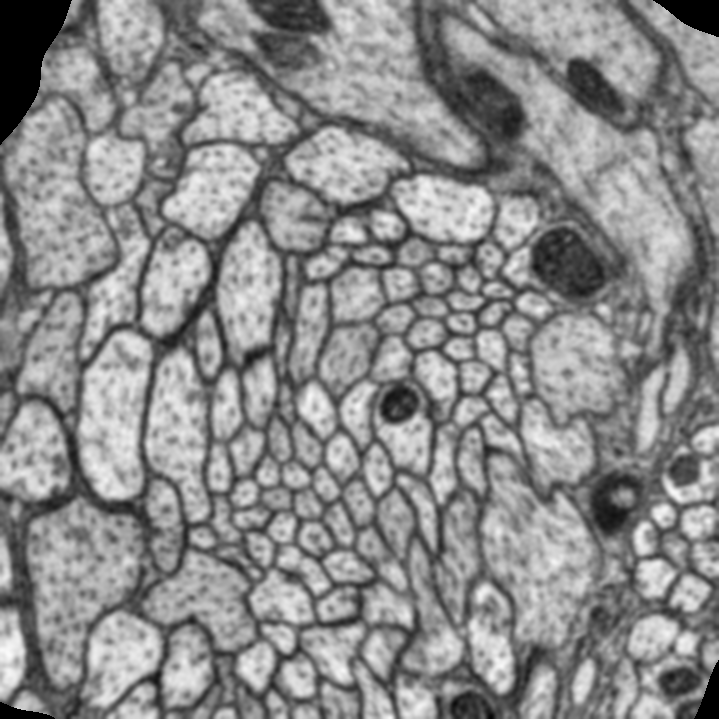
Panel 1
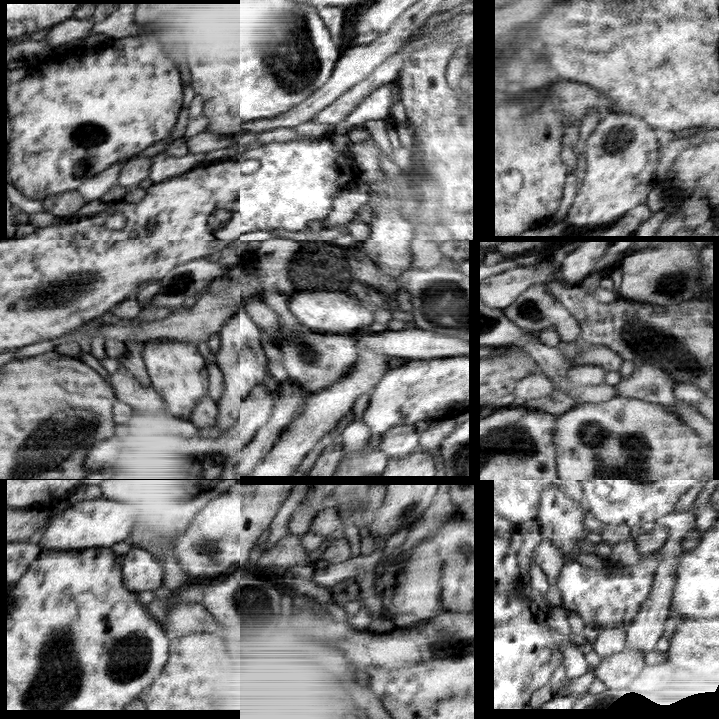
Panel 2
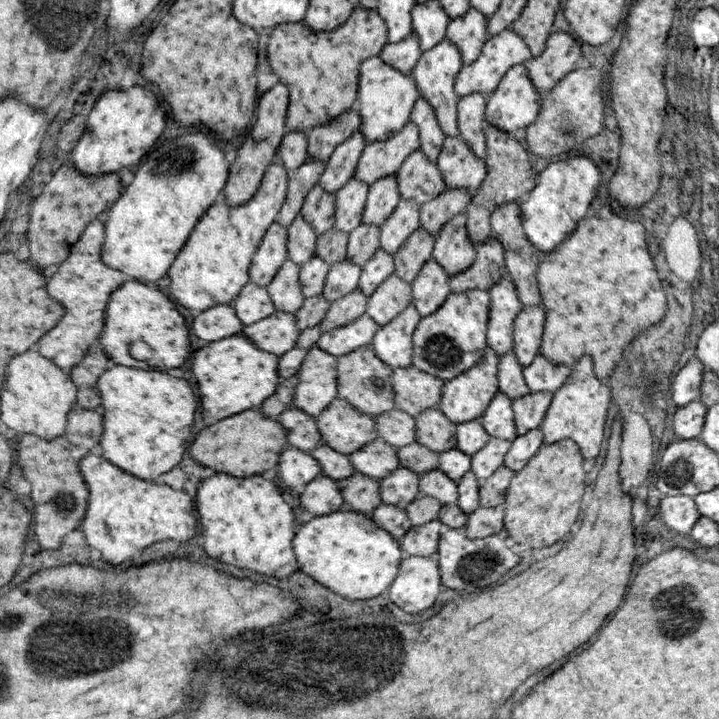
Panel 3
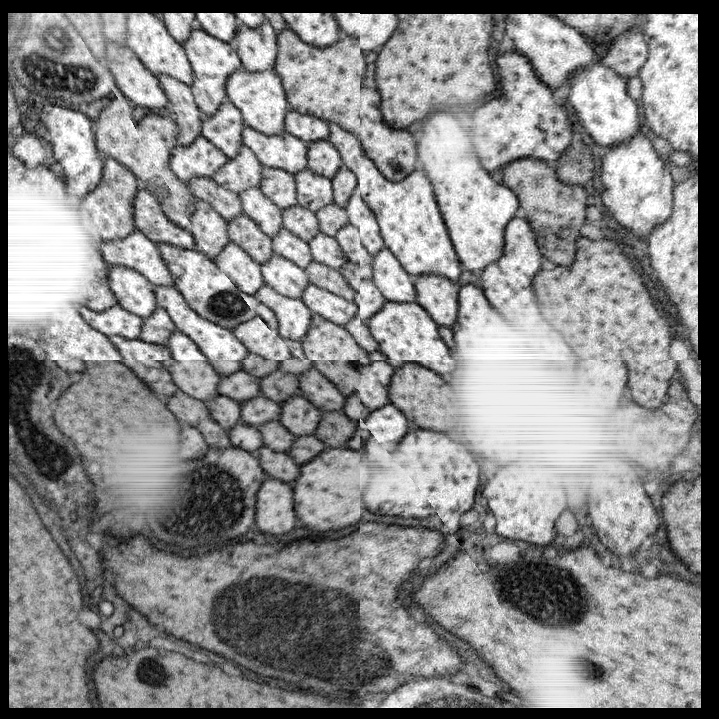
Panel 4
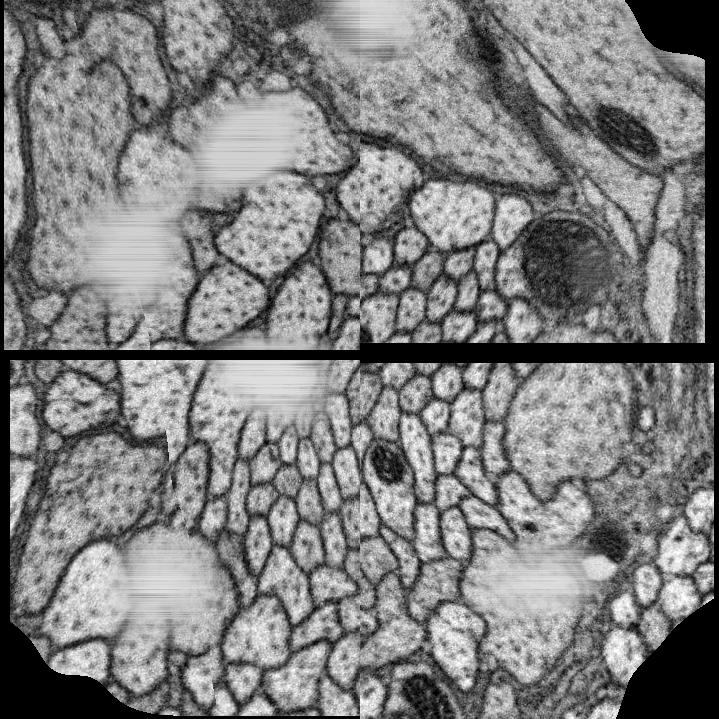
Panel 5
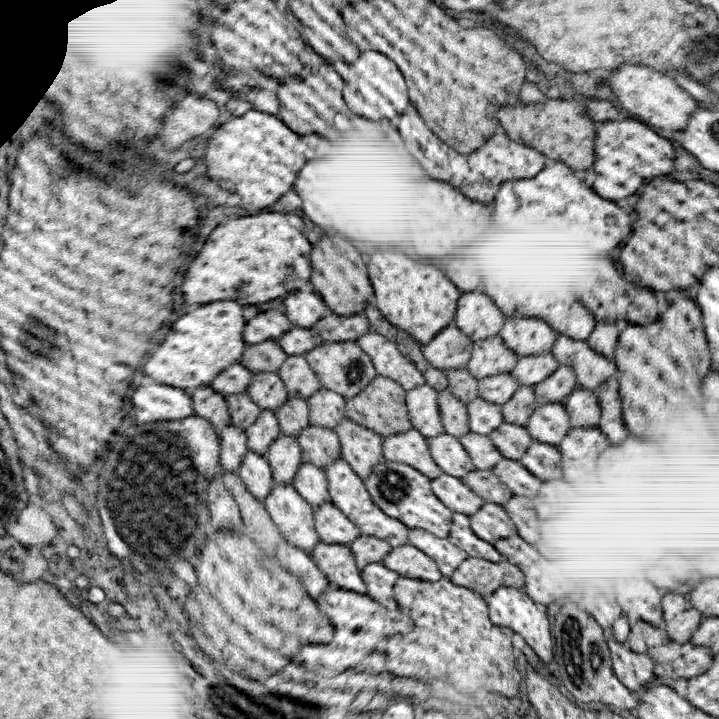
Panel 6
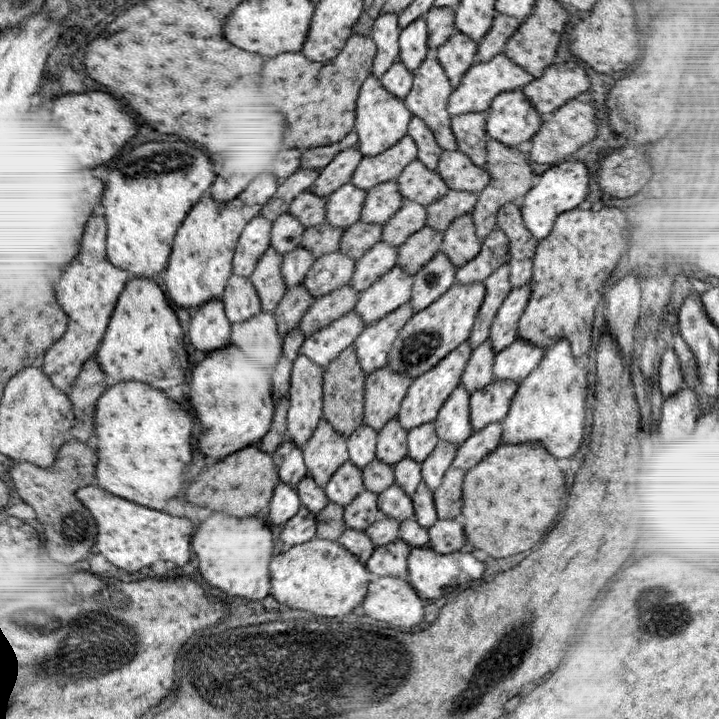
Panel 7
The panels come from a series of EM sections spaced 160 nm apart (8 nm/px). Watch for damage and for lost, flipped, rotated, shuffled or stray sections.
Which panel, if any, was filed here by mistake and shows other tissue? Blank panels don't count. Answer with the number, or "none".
2

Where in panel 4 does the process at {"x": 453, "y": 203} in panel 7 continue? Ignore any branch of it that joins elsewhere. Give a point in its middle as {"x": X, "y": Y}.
{"x": 226, "y": 203}

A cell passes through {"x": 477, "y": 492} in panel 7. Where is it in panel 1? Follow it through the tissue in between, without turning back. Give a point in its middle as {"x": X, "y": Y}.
{"x": 575, "y": 365}

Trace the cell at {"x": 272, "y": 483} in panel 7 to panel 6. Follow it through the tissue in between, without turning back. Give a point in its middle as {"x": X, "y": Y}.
{"x": 340, "y": 276}

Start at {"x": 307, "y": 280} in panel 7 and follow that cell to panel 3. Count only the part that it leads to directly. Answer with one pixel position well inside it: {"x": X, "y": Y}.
{"x": 343, "y": 278}

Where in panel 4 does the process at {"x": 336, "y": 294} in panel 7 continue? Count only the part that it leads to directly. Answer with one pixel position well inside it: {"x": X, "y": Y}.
{"x": 330, "y": 279}

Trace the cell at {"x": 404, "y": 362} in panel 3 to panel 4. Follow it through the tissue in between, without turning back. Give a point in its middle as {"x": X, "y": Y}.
{"x": 293, "y": 316}

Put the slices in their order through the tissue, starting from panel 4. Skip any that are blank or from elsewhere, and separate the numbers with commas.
4, 6, 5, 1, 3, 7

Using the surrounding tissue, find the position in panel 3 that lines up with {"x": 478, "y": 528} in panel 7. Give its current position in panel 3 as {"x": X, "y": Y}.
{"x": 503, "y": 526}

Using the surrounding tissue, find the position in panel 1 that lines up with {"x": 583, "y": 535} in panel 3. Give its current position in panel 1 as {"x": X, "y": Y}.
{"x": 637, "y": 348}

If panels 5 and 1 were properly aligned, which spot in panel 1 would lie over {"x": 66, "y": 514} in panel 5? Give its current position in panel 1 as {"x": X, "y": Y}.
{"x": 71, "y": 610}

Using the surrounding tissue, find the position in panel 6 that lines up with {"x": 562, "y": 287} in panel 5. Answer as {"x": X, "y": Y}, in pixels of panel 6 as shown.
{"x": 171, "y": 493}

